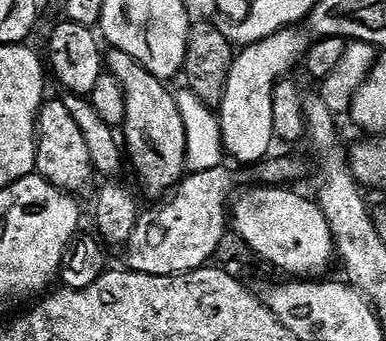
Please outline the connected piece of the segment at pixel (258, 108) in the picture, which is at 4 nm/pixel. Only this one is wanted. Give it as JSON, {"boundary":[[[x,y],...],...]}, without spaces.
{"boundary":[[[301,26],[280,28],[263,42],[242,47],[233,57],[227,86],[219,97],[219,119],[226,153],[241,164],[257,166],[270,155],[269,147],[275,144],[271,122],[273,91],[309,55],[311,38],[303,29]]]}

